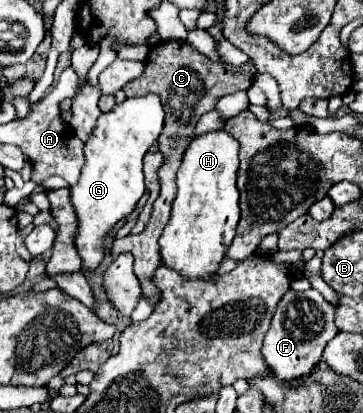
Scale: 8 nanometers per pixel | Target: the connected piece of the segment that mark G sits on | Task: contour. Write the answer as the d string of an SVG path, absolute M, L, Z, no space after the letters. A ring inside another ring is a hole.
M146 95L146 97L132 97L126 99L120 105L114 105L112 111L102 113L98 117L98 125L94 127L94 133L90 135L90 141L84 143L84 167L80 173L78 183L70 189L70 201L74 207L74 213L78 217L78 229L74 235L76 251L82 259L82 273L94 273L106 255L106 235L114 229L114 225L122 219L126 219L140 201L144 193L144 173L142 173L142 157L150 149L152 143L156 143L158 135L164 127L164 111L160 105L158 95Z

